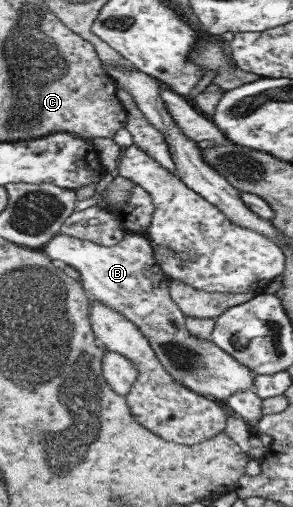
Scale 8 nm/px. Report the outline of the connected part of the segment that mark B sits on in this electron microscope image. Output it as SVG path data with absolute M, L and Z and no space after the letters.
M59 232L54 235L50 242L42 246L42 251L53 262L60 265L70 265L71 268L74 268L80 276L79 280L83 284L85 292L93 300L113 308L118 314L125 316L126 320L133 322L148 339L162 366L183 387L221 404L225 404L229 396L235 392L252 390L254 374L245 364L240 364L233 356L230 356L230 353L218 348L218 345L214 344L210 338L198 338L187 329L187 318L171 299L170 291L168 290L168 285L172 280L168 279L166 274L162 273L160 266L157 265L148 237L124 233L124 238L118 241L118 244L106 246L89 240L80 240L79 238L68 236L64 232Z

